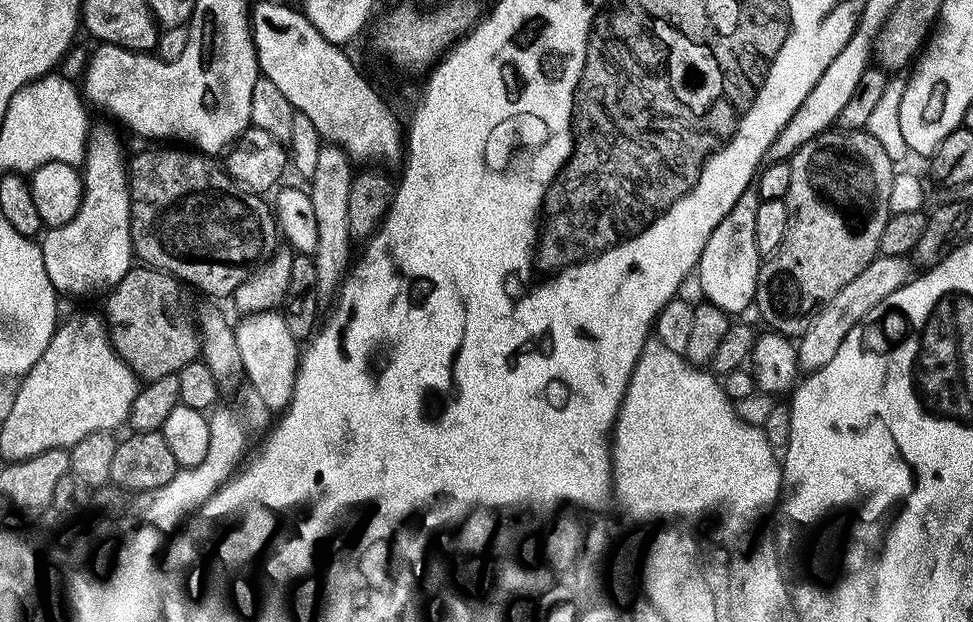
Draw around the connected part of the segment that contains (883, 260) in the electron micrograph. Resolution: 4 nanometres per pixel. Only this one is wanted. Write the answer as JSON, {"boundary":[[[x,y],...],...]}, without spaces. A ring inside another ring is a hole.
{"boundary":[[[877,255],[876,259],[870,262],[870,266],[866,266],[866,270],[862,270],[862,274],[858,274],[858,278],[854,278],[854,282],[846,282],[846,286],[842,286],[842,290],[838,290],[838,294],[834,294],[831,302],[825,304],[813,316],[808,329],[799,333],[796,344],[797,365],[805,373],[817,372],[819,368],[826,366],[826,362],[830,362],[830,358],[834,358],[834,354],[838,354],[838,346],[842,346],[846,334],[850,334],[853,326],[859,320],[865,319],[872,308],[878,306],[878,302],[882,302],[890,294],[894,294],[894,290],[898,290],[913,279],[912,268],[914,269],[913,261],[907,255]]]}

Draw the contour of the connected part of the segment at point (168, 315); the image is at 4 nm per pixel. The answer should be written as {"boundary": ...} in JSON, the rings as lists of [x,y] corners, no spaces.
{"boundary":[[[133,266],[116,287],[107,293],[108,301],[104,304],[103,319],[108,325],[108,337],[114,350],[130,366],[130,370],[141,381],[147,382],[174,375],[201,355],[200,330],[197,317],[188,309],[184,301],[181,281],[169,272],[147,266]]]}

